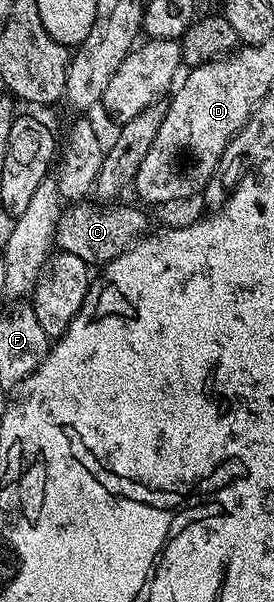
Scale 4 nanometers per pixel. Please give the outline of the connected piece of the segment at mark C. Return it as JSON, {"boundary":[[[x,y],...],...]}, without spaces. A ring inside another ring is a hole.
{"boundary":[[[73,202],[62,211],[57,224],[56,247],[62,252],[76,254],[90,266],[104,266],[136,244],[149,229],[149,220],[139,208],[122,202],[108,206],[92,202]]]}

